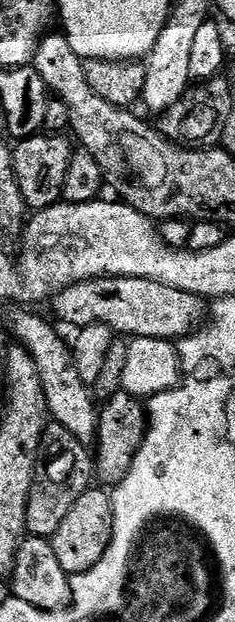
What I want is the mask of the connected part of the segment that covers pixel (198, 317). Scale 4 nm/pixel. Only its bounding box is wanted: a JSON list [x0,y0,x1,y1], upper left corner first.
[53,276,208,342]

